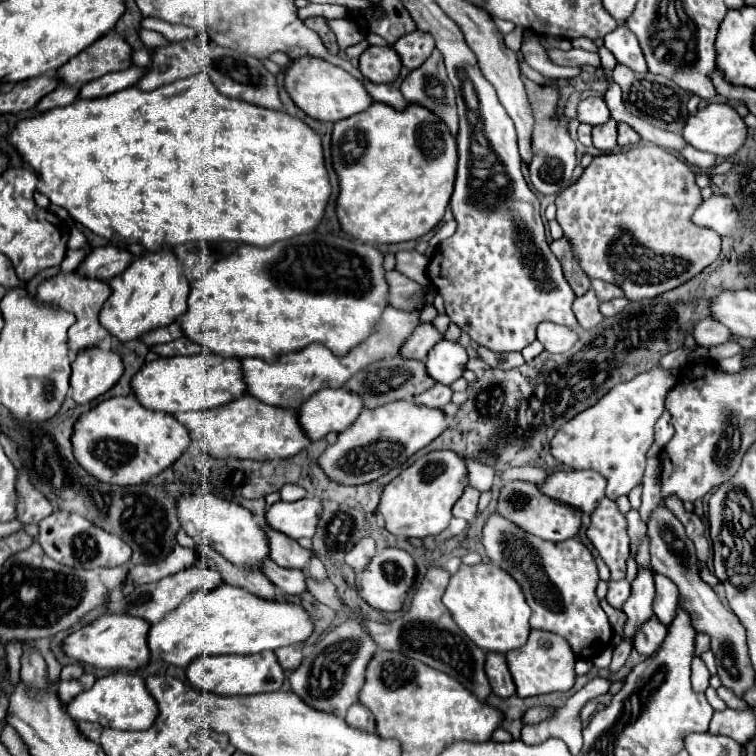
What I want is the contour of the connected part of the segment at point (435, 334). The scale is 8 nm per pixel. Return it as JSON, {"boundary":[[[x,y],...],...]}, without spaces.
{"boundary":[[[421,323],[415,329],[415,333],[411,335],[411,339],[403,345],[401,355],[411,357],[411,359],[425,361],[427,359],[427,353],[431,351],[431,347],[435,347],[441,339],[443,339],[443,335],[431,323]]]}

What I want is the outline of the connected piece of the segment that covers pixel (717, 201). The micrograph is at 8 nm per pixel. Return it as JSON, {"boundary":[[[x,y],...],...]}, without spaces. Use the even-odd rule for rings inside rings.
{"boundary":[[[711,195],[709,199],[705,199],[695,209],[691,221],[699,227],[713,229],[719,235],[731,235],[731,231],[743,227],[739,213],[731,207],[731,203],[727,203],[725,195]]]}

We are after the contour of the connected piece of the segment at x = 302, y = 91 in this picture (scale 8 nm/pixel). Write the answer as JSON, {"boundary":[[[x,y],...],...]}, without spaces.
{"boundary":[[[319,59],[291,61],[285,73],[285,89],[301,111],[305,111],[309,117],[319,119],[319,121],[335,123],[335,121],[341,121],[365,111],[373,103],[371,95],[367,95],[361,81],[351,77],[345,69],[331,65],[327,61],[319,61]]]}

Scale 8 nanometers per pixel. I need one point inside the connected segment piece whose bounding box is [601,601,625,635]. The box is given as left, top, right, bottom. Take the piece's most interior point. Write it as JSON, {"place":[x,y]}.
{"place":[616,616]}

